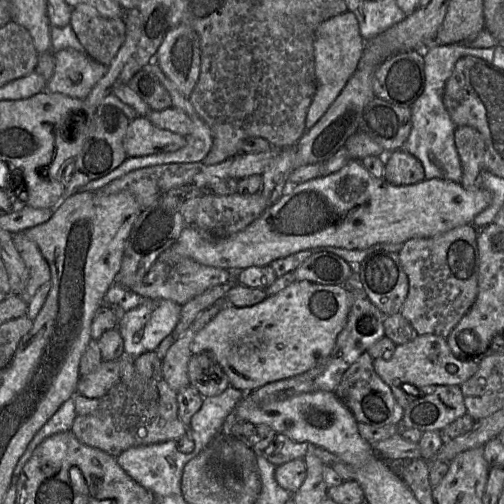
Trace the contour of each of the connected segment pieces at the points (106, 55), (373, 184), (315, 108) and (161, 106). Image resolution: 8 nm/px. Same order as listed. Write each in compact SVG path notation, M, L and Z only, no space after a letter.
M79 4L72 9L69 25L84 52L106 66L110 65L125 41L126 28L123 19L101 16L87 4Z
M353 159L335 173L291 186L260 217L235 234L215 237L199 230L195 225L186 226L179 238L167 250L207 266L238 272L250 266L270 265L278 258L317 246L365 249L379 243L404 244L414 238L434 237L456 227L472 224L474 218L491 202L492 194L485 188L469 191L461 183L440 178L396 186L383 178L374 177L360 160Z
M348 10L318 26L313 44L317 87L307 112L306 130L311 129L324 116L354 74L362 56L364 42L358 20Z
M141 69L128 82L128 86L149 105L151 110L160 111L172 107L172 99L168 90L150 72Z

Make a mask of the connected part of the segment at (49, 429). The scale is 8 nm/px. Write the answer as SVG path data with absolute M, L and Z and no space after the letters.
M74 398L67 399L59 409L50 417L50 419L41 427L36 433L32 441L29 443L23 455L20 457L12 476L12 483L16 484L20 477L20 474L31 457L35 448L43 442L46 438L65 431L69 431L77 417L75 411Z

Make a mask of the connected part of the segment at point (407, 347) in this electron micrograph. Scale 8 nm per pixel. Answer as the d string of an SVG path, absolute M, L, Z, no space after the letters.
M425 334L416 335L411 341L398 345L392 357L385 360L382 357L374 359L374 369L380 378L391 388L397 402L404 409L419 395L423 395L427 390L440 385L459 385L461 386L478 370L479 361L462 360L457 358L451 351L445 338L440 336Z

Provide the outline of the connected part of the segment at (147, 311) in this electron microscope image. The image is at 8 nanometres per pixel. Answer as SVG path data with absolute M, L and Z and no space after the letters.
M145 299L134 309L122 313L117 329L123 342L124 353L132 359L147 351L156 351L161 341L168 336L179 321L181 306L166 299Z

